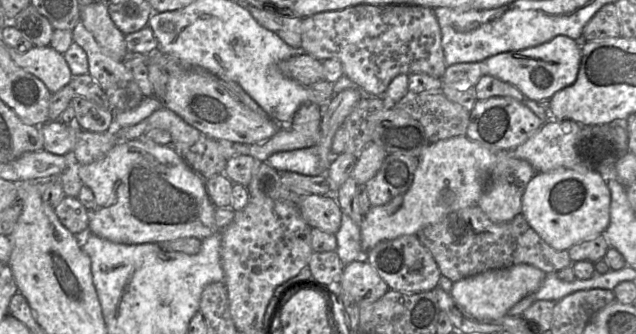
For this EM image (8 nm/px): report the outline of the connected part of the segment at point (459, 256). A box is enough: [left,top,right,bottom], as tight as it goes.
[416,205,574,282]

